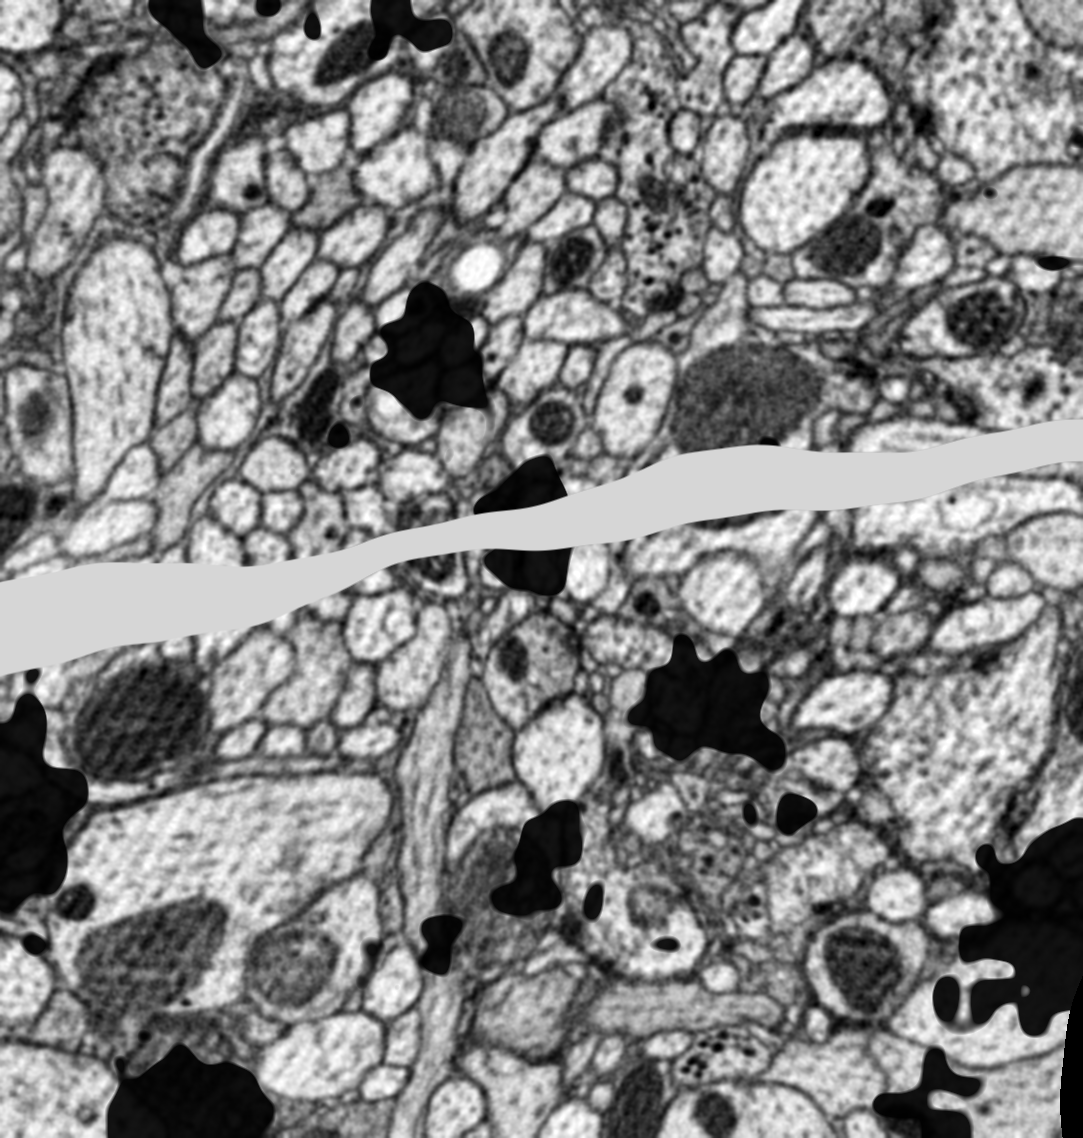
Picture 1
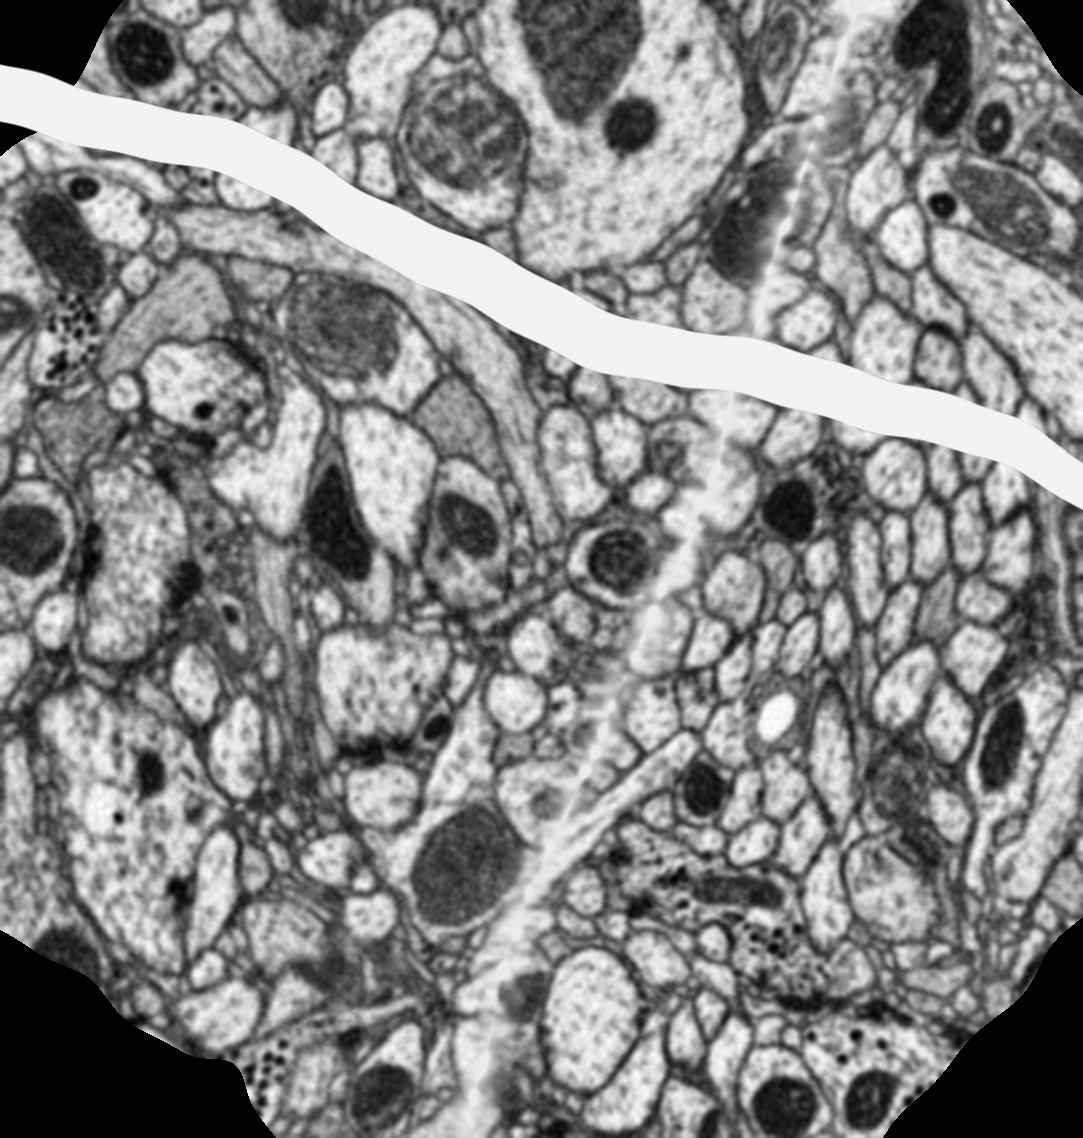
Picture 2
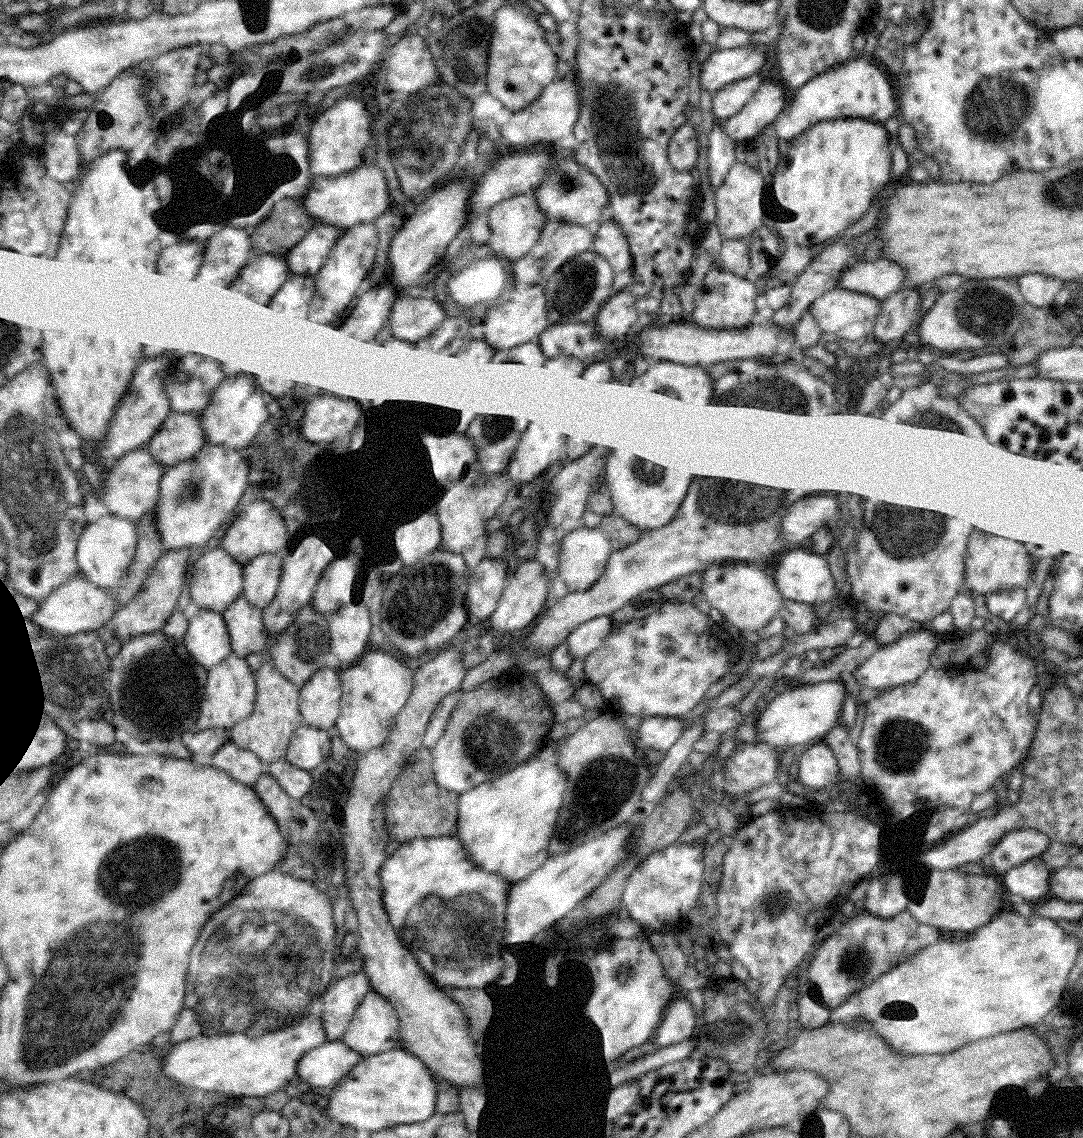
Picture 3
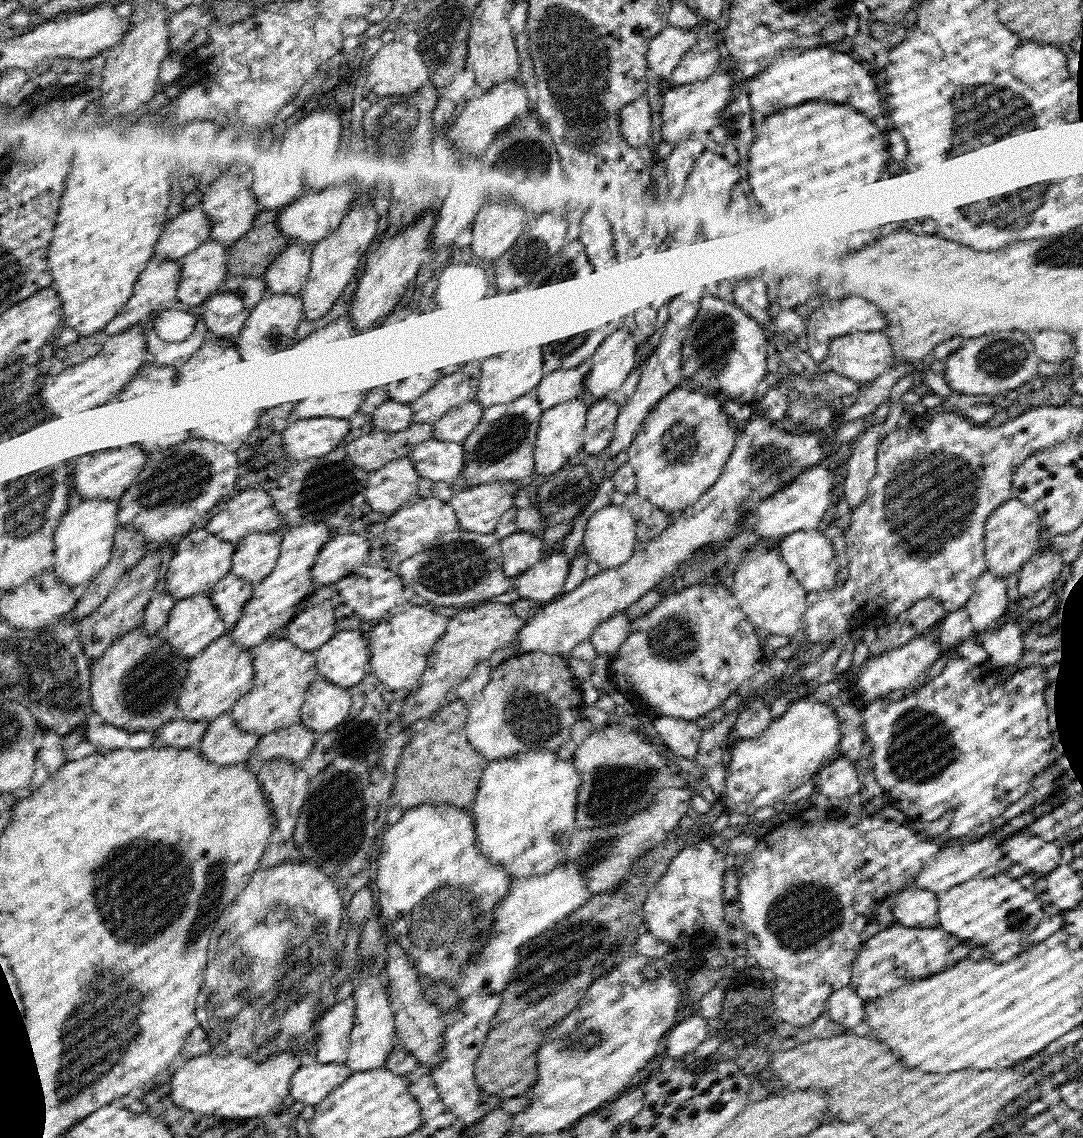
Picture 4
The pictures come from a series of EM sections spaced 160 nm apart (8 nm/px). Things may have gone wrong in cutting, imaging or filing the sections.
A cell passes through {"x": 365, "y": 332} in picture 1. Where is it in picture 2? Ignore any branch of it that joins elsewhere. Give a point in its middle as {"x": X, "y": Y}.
{"x": 822, "y": 567}

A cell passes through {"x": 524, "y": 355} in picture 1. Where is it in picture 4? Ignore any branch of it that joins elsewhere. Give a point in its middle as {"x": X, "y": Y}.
{"x": 560, "y": 439}

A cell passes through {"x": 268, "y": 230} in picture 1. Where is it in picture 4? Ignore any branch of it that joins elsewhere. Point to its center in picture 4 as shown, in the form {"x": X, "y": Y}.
{"x": 203, "y": 270}

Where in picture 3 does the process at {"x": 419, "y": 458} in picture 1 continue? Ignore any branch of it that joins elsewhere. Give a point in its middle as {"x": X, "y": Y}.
{"x": 404, "y": 538}

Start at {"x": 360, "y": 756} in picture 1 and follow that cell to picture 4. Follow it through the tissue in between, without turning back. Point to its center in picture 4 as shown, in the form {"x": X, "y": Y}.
{"x": 292, "y": 741}

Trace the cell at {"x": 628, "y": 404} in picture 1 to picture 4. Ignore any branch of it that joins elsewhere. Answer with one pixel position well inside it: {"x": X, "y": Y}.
{"x": 682, "y": 448}

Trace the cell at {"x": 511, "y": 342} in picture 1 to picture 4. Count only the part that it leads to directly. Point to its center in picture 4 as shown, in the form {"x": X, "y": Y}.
{"x": 500, "y": 450}

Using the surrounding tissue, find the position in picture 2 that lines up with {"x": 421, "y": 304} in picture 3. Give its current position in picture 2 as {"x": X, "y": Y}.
{"x": 802, "y": 650}

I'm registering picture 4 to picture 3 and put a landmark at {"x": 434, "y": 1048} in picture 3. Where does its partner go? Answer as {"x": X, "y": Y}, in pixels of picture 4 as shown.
{"x": 433, "y": 1060}

